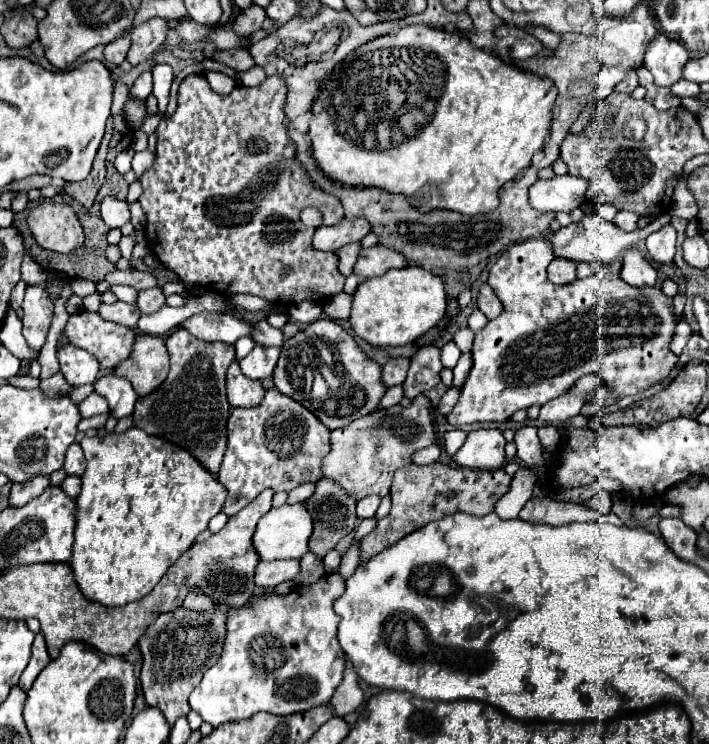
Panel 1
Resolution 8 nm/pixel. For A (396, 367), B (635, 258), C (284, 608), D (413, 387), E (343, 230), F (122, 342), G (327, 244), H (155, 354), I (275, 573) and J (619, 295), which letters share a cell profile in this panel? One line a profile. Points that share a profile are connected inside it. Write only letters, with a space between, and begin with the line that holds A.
A
B
C
D
E G
F
H
I
J

